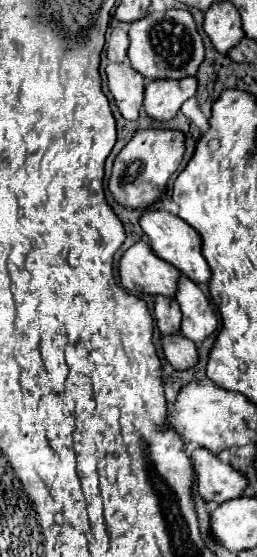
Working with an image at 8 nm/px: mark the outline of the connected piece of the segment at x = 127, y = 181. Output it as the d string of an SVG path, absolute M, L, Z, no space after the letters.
M140 129L134 133L134 137L126 143L126 147L118 153L112 167L112 177L108 181L108 189L114 195L114 199L124 207L150 207L160 199L160 195L166 189L168 179L176 173L180 167L186 145L186 137L182 131L176 129Z

